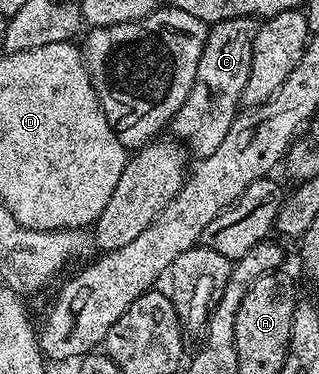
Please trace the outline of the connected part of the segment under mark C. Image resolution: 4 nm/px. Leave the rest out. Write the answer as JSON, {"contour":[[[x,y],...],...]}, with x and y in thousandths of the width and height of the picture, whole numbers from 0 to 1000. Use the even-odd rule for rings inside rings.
{"contour":[[[799,48],[702,51],[661,64],[652,107],[621,163],[608,227],[558,302],[542,313],[533,350],[618,428],[643,425],[696,388],[721,334],[759,286],[771,206],[784,206],[790,102],[809,70]],[[614,412],[614,414],[611,414]]]}

